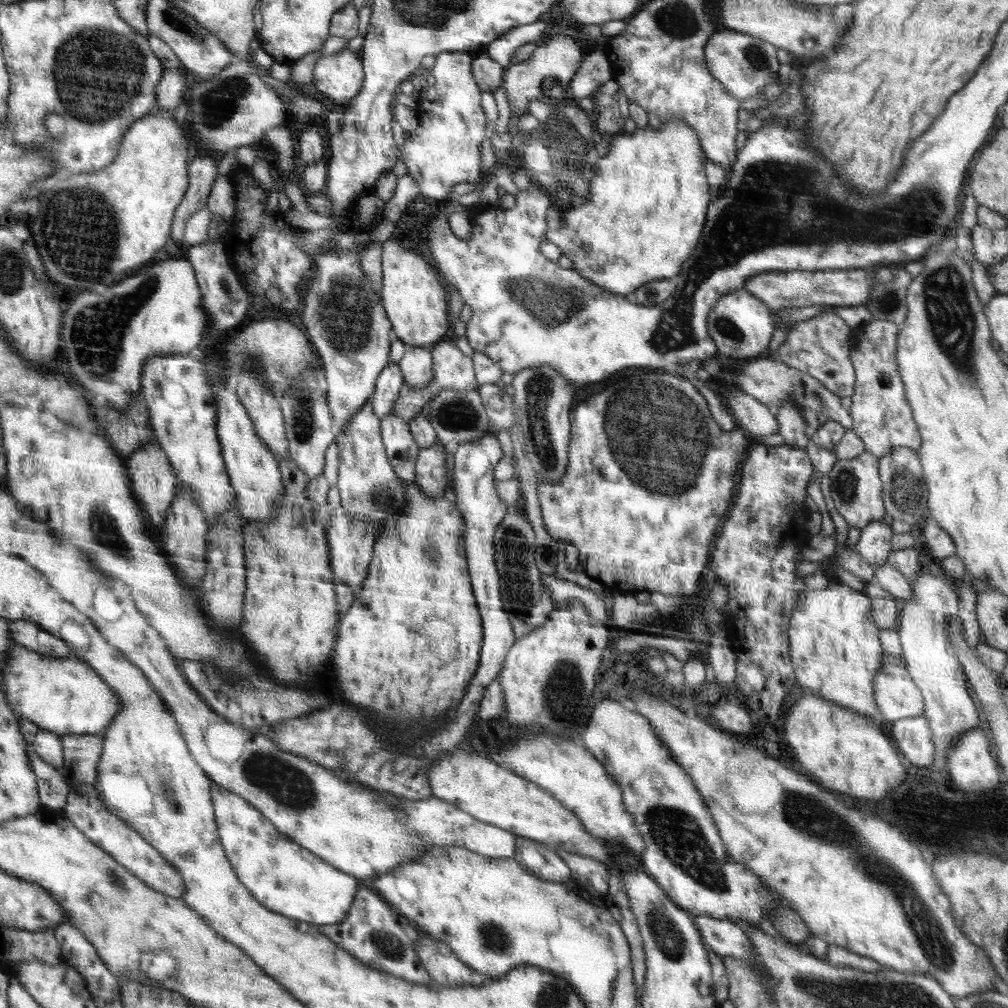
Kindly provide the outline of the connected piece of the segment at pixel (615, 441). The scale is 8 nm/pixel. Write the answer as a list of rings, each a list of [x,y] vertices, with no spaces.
[[[642,374],[628,376],[616,384],[604,388],[600,394],[588,402],[578,404],[570,411],[571,433],[568,449],[568,464],[564,474],[557,481],[543,481],[537,477],[537,495],[542,509],[543,521],[548,534],[554,539],[564,540],[579,550],[580,569],[590,578],[600,581],[603,587],[617,593],[636,595],[642,591],[660,592],[668,596],[687,596],[698,590],[698,581],[707,571],[711,559],[711,549],[717,538],[720,526],[728,510],[734,503],[736,480],[739,476],[740,462],[751,446],[749,433],[743,428],[730,432],[723,431],[713,419],[706,399],[697,388],[684,377],[664,374]]]

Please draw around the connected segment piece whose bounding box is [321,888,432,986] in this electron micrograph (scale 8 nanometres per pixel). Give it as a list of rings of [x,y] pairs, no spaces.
[[[360,888],[345,921],[322,926],[321,930],[338,946],[356,955],[361,962],[388,971],[406,982],[428,986],[432,981],[430,975],[419,961],[414,942],[406,935],[399,920],[393,915],[393,911],[394,909],[378,894],[370,892],[368,888]]]

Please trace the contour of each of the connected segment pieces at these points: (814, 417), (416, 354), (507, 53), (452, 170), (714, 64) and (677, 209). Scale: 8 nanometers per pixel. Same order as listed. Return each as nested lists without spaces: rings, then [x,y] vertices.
[[[761,357],[748,362],[738,372],[741,390],[764,403],[773,413],[776,412],[787,399],[797,402],[801,415],[805,418],[810,435],[814,435],[828,419],[835,420],[849,429],[853,426],[849,410],[840,404],[840,397],[823,387],[823,384],[812,378],[808,373],[790,368],[775,357]]]
[[[407,346],[399,367],[404,377],[404,385],[411,389],[423,389],[434,376],[432,349]]]
[[[540,17],[532,24],[524,24],[509,30],[486,46],[483,51],[496,63],[509,67],[511,58],[520,46],[529,42],[540,42],[546,23]]]
[[[454,51],[440,53],[435,57],[431,74],[435,77],[436,83],[419,93],[417,99],[418,128],[413,130],[410,135],[405,136],[405,142],[400,146],[400,150],[407,174],[416,180],[416,184],[420,188],[420,197],[429,197],[440,201],[448,199],[448,193],[457,184],[481,181],[483,172],[481,171],[480,144],[486,138],[487,119],[482,111],[482,105],[480,105],[482,91],[478,88],[472,74],[474,54]]]
[[[720,30],[710,36],[704,47],[710,74],[722,83],[724,90],[739,101],[762,94],[766,85],[777,84],[780,63],[773,44],[735,30]]]
[[[678,119],[662,124],[658,130],[648,126],[637,128],[632,133],[620,132],[620,134],[612,137],[608,153],[595,163],[595,175],[588,186],[588,195],[582,199],[582,206],[572,205],[567,210],[564,210],[561,216],[560,229],[558,231],[548,229],[545,233],[545,239],[556,244],[560,249],[561,255],[567,256],[574,262],[572,269],[579,272],[588,281],[601,286],[602,290],[610,291],[610,294],[618,294],[618,296],[629,298],[634,291],[638,290],[638,287],[645,285],[647,282],[670,277],[676,278],[681,266],[688,260],[690,253],[698,244],[706,223],[707,208],[711,202],[706,174],[704,174],[704,165],[706,165],[708,160],[704,158],[698,137],[693,133],[693,130]]]

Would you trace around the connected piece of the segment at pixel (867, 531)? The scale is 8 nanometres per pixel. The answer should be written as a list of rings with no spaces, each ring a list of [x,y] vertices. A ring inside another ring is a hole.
[[[884,520],[869,522],[861,528],[860,538],[853,548],[862,559],[877,570],[878,566],[886,563],[890,551],[893,550],[891,543],[893,533],[891,526]]]

